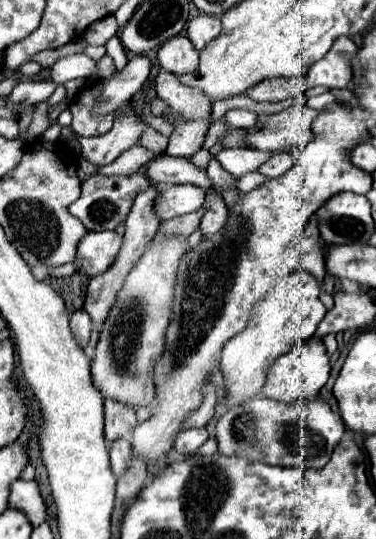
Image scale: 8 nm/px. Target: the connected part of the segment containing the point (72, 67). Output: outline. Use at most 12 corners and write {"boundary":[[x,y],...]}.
{"boundary":[[73,54],[53,64],[57,84],[97,76],[97,62]]}

